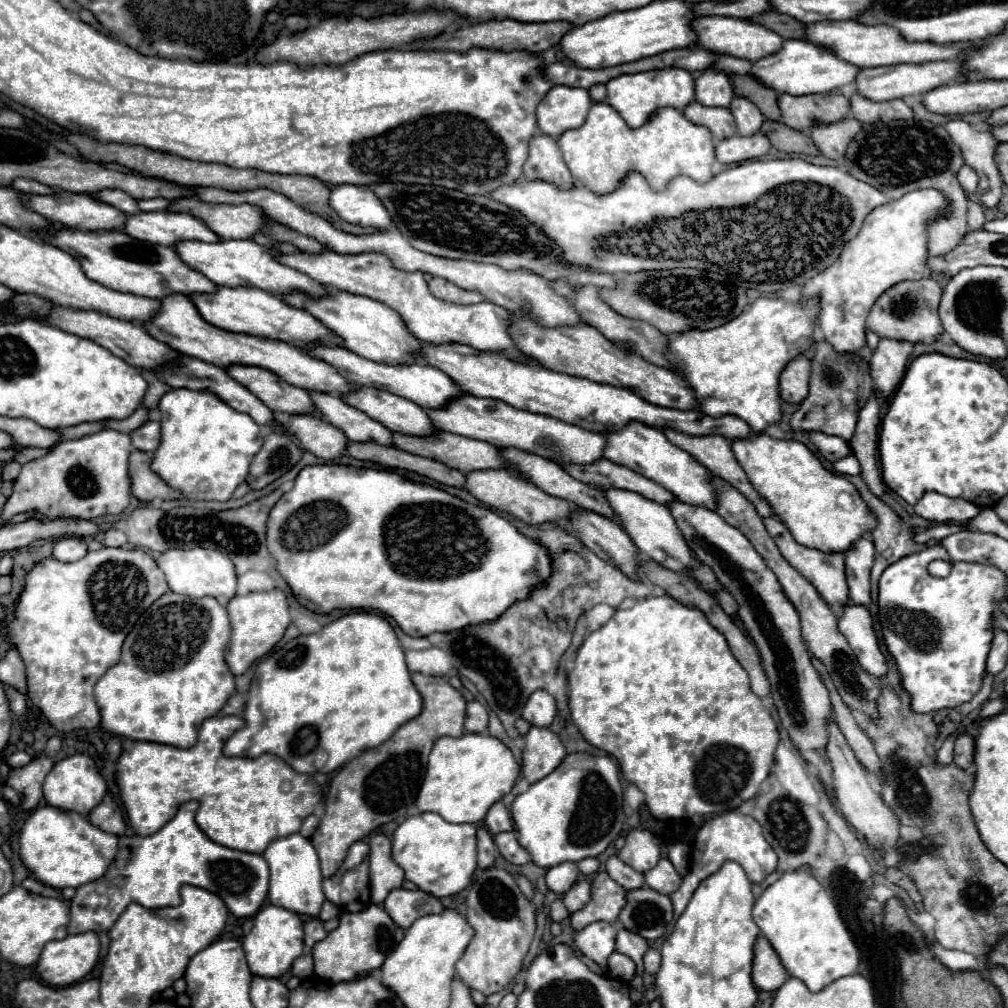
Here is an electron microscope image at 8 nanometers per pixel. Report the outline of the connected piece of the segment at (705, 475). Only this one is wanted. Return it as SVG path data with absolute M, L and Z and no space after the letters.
M631 421L619 431L607 431L605 433L607 445L603 449L603 457L611 459L613 463L619 463L659 485L663 485L667 491L671 491L677 499L691 503L691 505L705 505L709 509L715 509L713 501L713 485L709 483L709 471L697 463L689 453L675 447L667 441L661 429L649 427L639 421Z

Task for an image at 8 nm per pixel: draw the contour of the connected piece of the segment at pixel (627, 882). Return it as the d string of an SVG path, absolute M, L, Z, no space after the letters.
M611 857L607 861L607 873L611 875L613 881L617 881L623 889L631 891L631 889L641 889L643 883L643 873L635 871L633 867L629 867L627 863L623 863L619 857Z

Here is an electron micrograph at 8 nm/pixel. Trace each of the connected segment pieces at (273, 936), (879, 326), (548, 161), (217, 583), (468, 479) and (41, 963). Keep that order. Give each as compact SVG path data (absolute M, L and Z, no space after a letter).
M265 905L257 915L251 933L243 939L243 949L247 955L247 963L253 975L265 979L279 979L283 977L293 961L305 953L303 949L303 921L297 913L287 911L277 905Z
M923 277L917 281L901 281L887 289L873 305L867 317L867 329L875 331L879 337L889 339L905 339L911 343L931 343L939 333L943 333L943 325L937 315L937 305L941 299L941 287L935 279Z
M535 133L529 139L529 157L523 165L523 175L525 179L551 181L563 189L575 185L555 137L543 133Z
M191 547L187 551L171 549L171 551L161 553L157 563L159 563L159 569L165 573L167 585L173 593L181 593L181 595L187 595L193 599L211 595L221 605L227 605L235 597L235 589L237 589L235 565L221 551L211 551L211 549L203 549L203 547Z
M501 467L501 469L483 469L483 471L471 471L465 475L465 489L477 497L479 501L483 501L485 505L493 507L493 509L501 509L511 513L513 517L525 521L525 523L543 523L543 521L555 521L555 519L565 519L571 511L573 505L565 499L559 497L551 497L547 493L543 493L541 489L537 489L533 483L517 477L515 473L511 473L509 469Z
M93 931L79 933L79 935L67 935L61 941L51 941L45 945L45 949L35 965L35 971L43 983L47 983L51 987L67 987L89 975L89 971L93 969L93 965L97 961L97 955L99 955L99 937Z

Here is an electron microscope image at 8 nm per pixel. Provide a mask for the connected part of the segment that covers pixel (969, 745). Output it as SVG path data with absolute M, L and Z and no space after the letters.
M959 735L953 749L953 763L959 769L967 769L973 763L973 737L971 735Z

